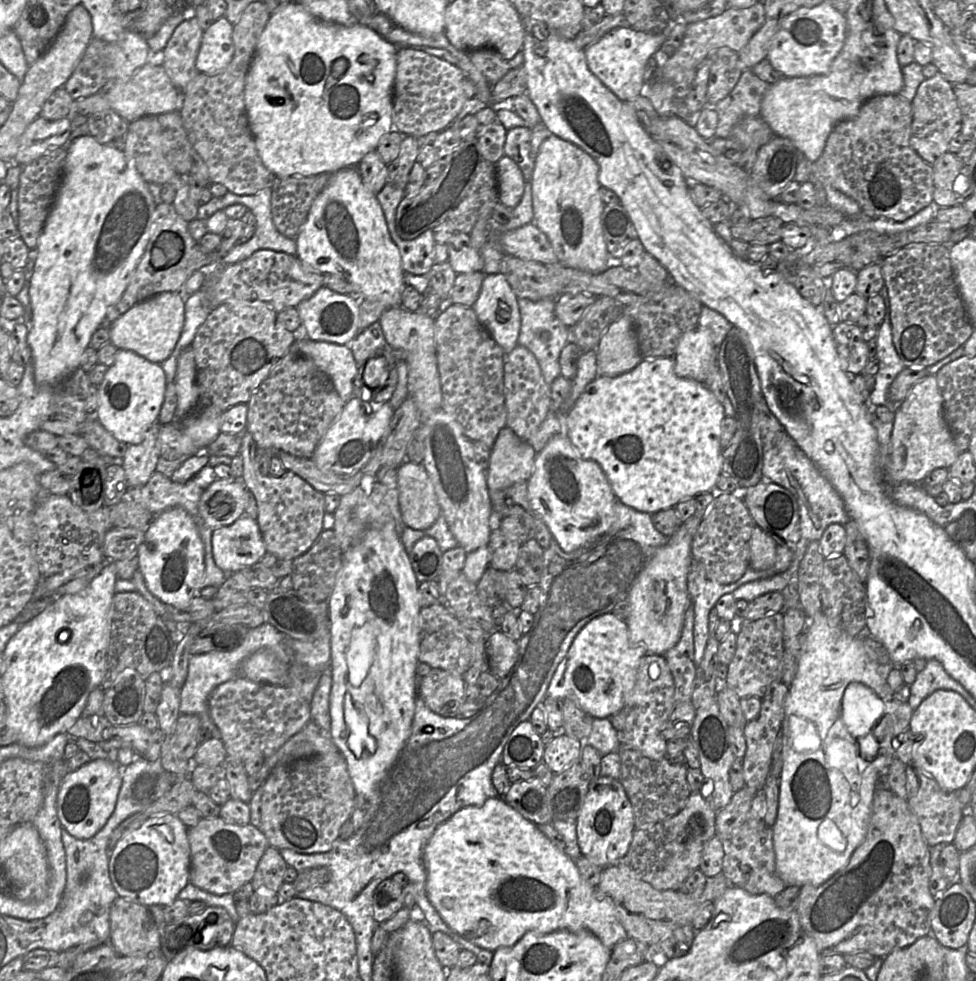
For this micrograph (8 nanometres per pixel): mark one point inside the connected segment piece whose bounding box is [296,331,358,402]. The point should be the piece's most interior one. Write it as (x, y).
(336, 361)

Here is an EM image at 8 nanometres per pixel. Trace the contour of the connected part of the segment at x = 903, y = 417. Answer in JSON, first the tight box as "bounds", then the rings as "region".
{"bounds":[885,375,959,484],"region":[[[928,375],[912,388],[895,411],[885,482],[889,479],[896,484],[922,484],[932,471],[949,469],[959,454],[944,417],[943,399],[936,376]]]}

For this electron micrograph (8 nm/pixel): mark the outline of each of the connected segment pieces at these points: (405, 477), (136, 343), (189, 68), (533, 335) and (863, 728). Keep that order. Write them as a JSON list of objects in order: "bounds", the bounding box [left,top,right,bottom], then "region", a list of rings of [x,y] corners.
[{"bounds":[398,460,442,530],"region":[[[405,460],[399,466],[398,496],[407,527],[426,530],[442,513],[433,482],[422,464]]]},{"bounds":[111,292,184,364],"region":[[[162,292],[137,303],[112,323],[111,342],[118,349],[133,351],[150,362],[161,364],[173,352],[184,327],[184,294]]]},{"bounds":[162,17,203,94],"region":[[[196,17],[186,19],[176,27],[162,50],[163,66],[173,85],[182,94],[189,82],[200,73],[196,68],[196,58],[203,32]]]},{"bounds":[518,298,570,386],"region":[[[518,298],[521,327],[518,343],[528,348],[536,357],[546,383],[550,386],[561,375],[559,357],[562,349],[570,341],[570,330],[555,314],[556,298],[537,301]]]},{"bounds":[841,683,885,739],"region":[[[850,683],[841,701],[841,719],[852,737],[860,739],[872,731],[884,716],[885,701],[865,685]]]}]

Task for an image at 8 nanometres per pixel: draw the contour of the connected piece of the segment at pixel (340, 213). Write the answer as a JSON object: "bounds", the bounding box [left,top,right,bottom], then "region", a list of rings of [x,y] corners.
{"bounds":[295,167,406,307],"region":[[[357,167],[343,168],[330,174],[325,187],[314,199],[295,242],[296,257],[306,266],[321,274],[333,274],[346,280],[358,298],[377,299],[387,307],[401,306],[401,295],[406,286],[401,255],[391,239],[376,195],[364,185]]]}

